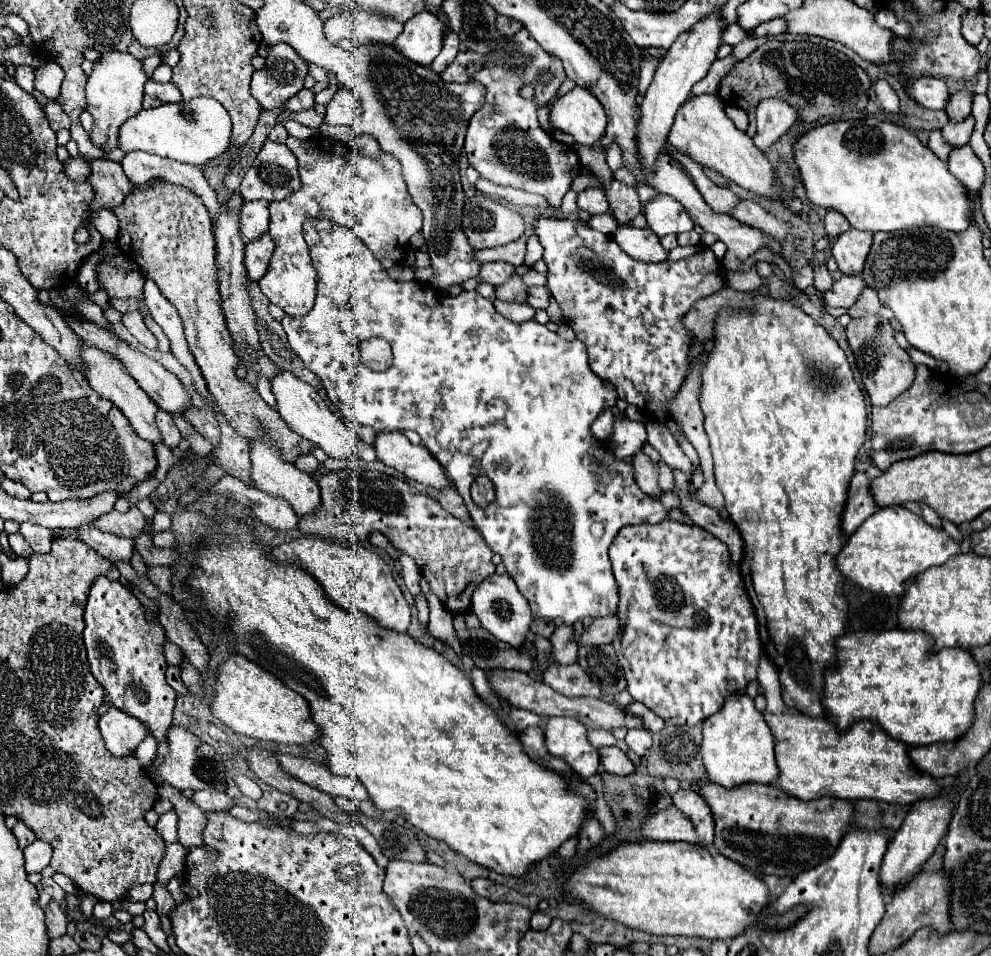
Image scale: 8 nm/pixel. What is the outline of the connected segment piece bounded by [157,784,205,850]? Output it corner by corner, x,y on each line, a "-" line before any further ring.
163,784
159,786
159,796
167,798
173,804
175,814
179,816
179,826
177,826
177,840
189,850
193,846
201,846
201,830
205,826
205,812
197,808
189,798
185,798
177,788

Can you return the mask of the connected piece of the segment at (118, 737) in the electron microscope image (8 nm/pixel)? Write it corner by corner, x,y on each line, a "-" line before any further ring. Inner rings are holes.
111,706
105,716
101,716
99,728
107,744
107,750
117,758
121,758
123,738
145,738
149,734
147,728
139,720
117,710
115,706

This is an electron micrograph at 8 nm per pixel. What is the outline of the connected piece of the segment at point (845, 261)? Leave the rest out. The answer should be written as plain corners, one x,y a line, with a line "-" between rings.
847,230
833,240
831,252
843,274
861,274
871,248
873,234
865,230

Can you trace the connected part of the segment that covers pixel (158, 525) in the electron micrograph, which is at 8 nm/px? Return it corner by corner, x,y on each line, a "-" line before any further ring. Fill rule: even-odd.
157,511
153,518
153,531
163,531
172,526
171,517
163,511

